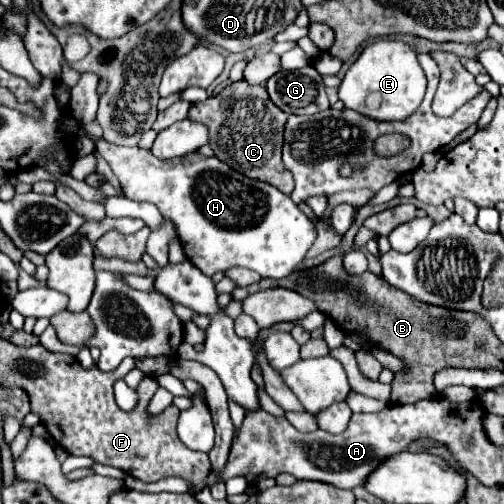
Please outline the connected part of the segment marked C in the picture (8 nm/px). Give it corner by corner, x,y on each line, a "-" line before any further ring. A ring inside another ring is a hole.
246,80
232,82
218,96
192,104
190,120
208,128
208,144
214,150
214,156
226,162
230,168
248,178
268,182
286,194
292,192
292,174
282,164
284,126
288,122
288,114
268,98
266,84
252,86

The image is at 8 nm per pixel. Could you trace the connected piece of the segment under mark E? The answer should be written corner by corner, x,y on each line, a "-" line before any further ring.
378,40
368,44
358,60
346,70
338,88
338,96
346,108
380,122
406,120
422,104
426,92
426,76
416,60
416,52
396,40

